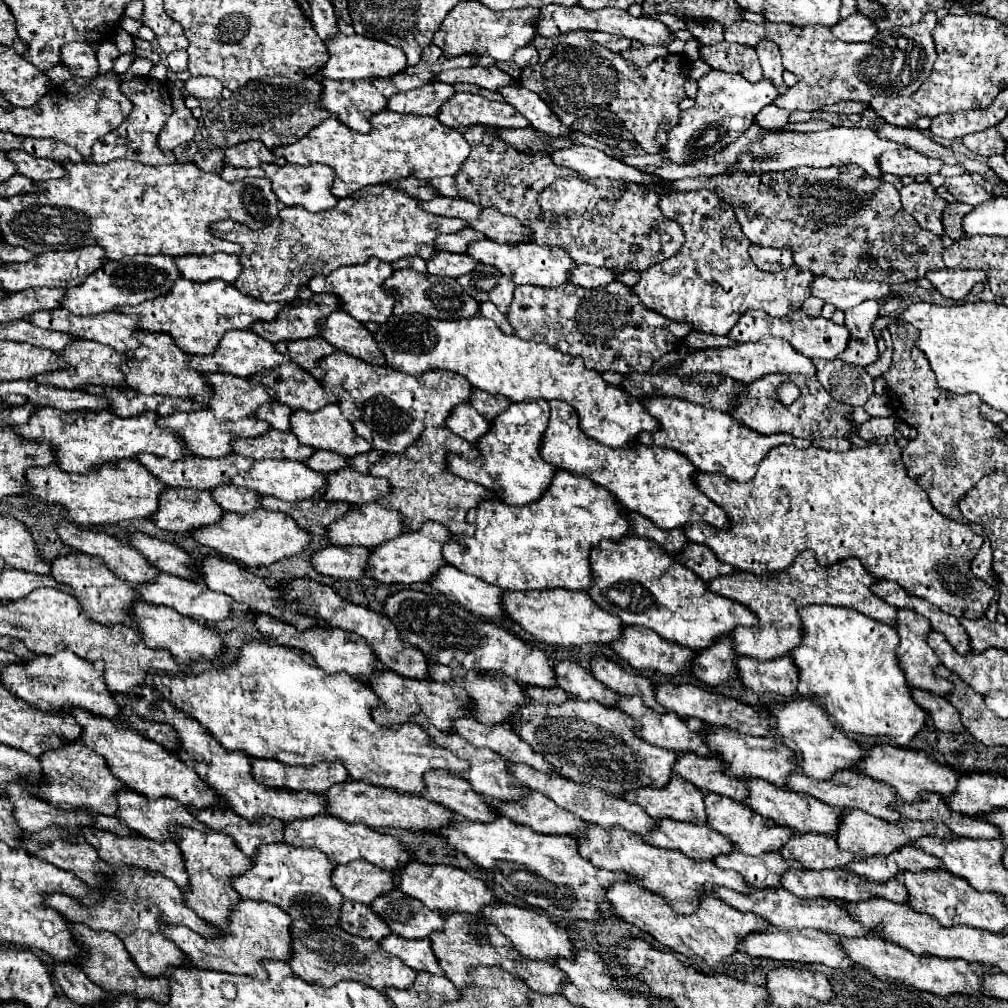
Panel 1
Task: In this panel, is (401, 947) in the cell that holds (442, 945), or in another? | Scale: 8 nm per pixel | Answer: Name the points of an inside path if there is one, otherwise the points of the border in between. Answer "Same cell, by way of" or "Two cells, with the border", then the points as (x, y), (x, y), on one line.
Two cells, with the border (429, 937), (429, 940), (431, 940), (432, 953), (435, 955), (435, 958), (437, 958), (439, 966), (443, 969), (444, 975)

